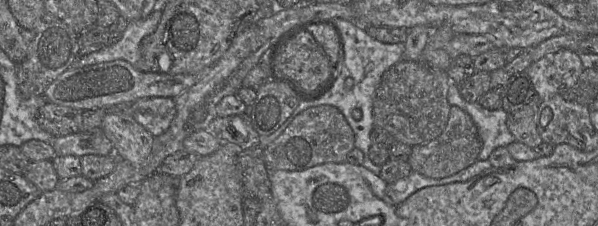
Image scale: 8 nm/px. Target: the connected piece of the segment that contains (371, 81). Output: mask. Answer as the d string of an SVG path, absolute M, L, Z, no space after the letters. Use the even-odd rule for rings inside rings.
M335 18L330 21L339 34L343 56L343 65L339 75L336 77L333 87L324 96L318 99L300 102L292 115L276 131L268 136L260 136L258 147L264 150L275 141L292 120L305 109L319 105L331 105L340 110L352 128L355 135L355 147L360 149L364 155L362 165L374 174L380 176L381 166L373 163L369 157L369 149L372 145L371 131L373 129L374 93L380 84L382 75L385 71L403 59L405 44L380 42L368 35L363 28L344 19ZM348 77L351 77L354 80L353 87L350 90L347 90L344 86L344 81ZM354 109L360 109L362 111L360 120L353 119L352 111Z

